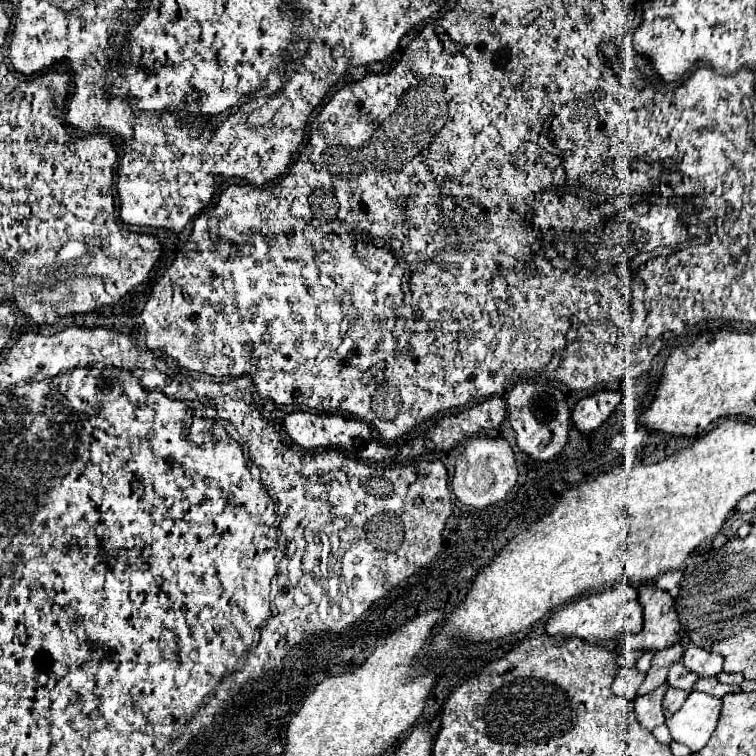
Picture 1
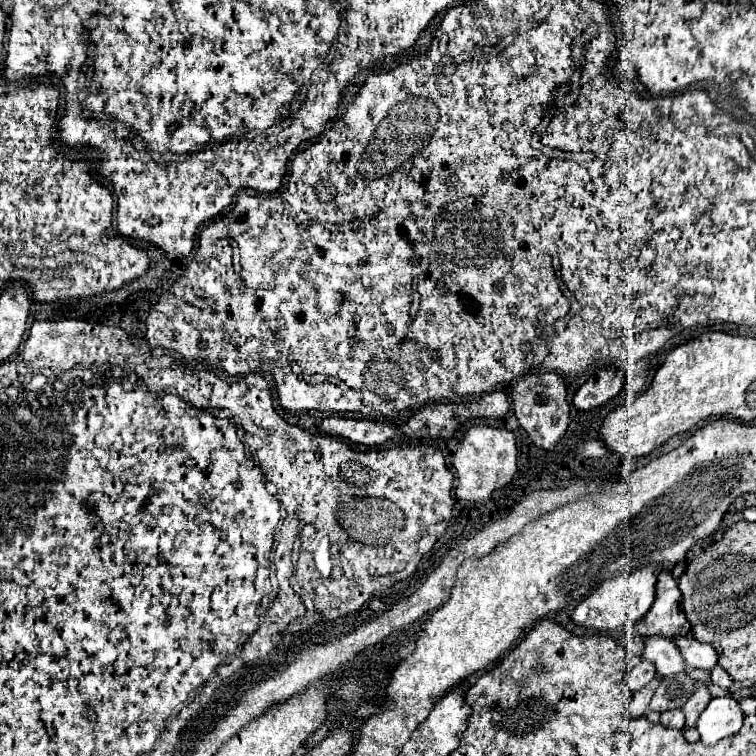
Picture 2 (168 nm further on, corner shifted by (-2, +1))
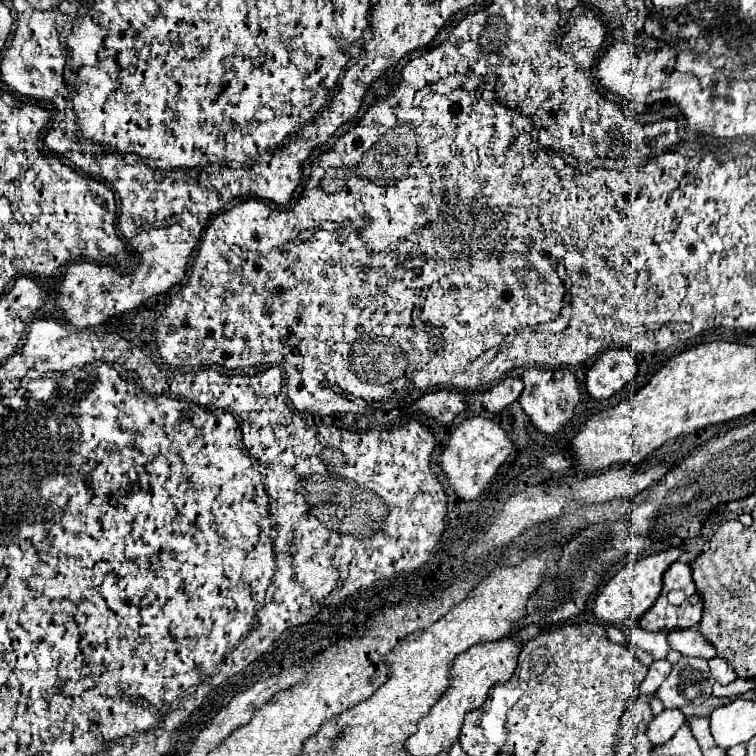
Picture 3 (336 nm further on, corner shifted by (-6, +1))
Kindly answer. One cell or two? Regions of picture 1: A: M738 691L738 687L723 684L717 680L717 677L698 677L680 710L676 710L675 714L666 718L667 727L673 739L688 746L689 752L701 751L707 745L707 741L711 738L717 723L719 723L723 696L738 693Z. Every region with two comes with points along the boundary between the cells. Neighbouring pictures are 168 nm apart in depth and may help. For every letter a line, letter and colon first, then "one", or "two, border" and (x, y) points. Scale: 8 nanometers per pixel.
A: two, border (692, 691), (702, 691), (721, 699)

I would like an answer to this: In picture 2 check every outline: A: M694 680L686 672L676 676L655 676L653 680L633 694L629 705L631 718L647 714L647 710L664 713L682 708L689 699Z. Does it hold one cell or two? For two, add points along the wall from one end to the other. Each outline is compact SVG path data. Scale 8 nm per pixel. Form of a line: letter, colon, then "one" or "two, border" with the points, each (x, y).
A: two, border (662, 676), (648, 702), (648, 709)

